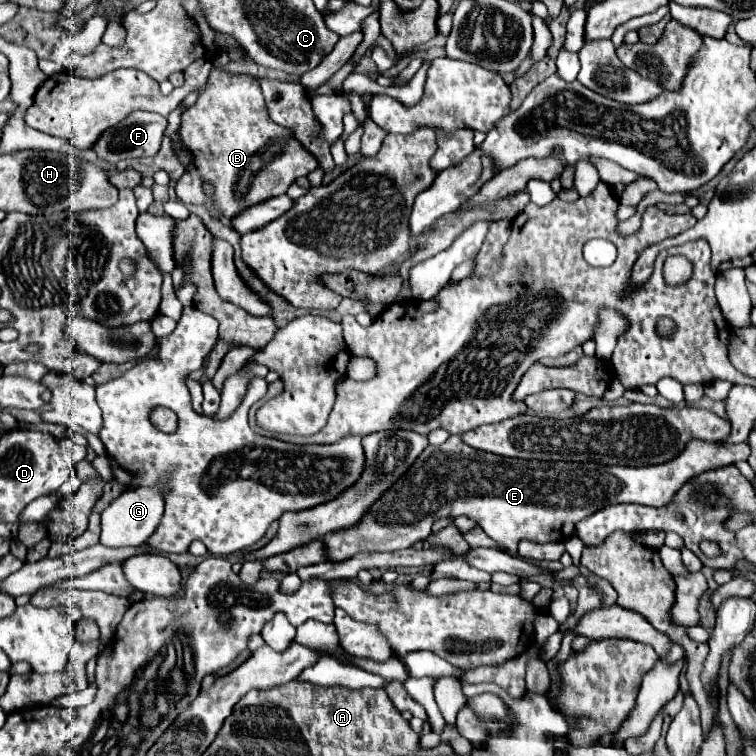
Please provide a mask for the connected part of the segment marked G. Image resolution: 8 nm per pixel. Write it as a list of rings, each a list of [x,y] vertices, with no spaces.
[[[164,485],[126,489],[116,499],[112,499],[112,503],[102,511],[100,543],[108,547],[144,545],[156,531],[162,515],[164,515]]]

